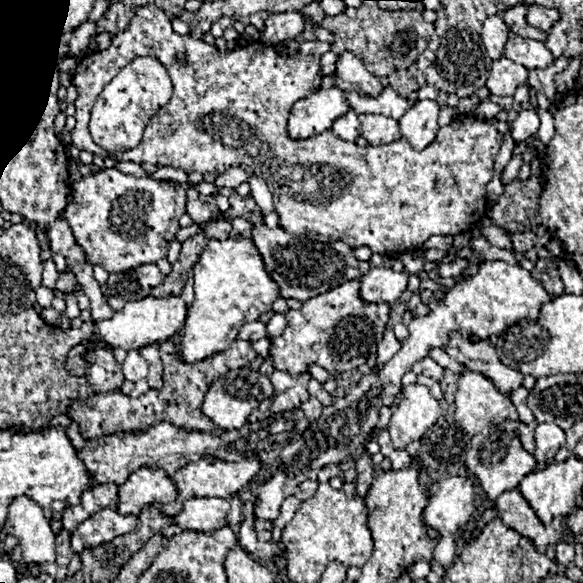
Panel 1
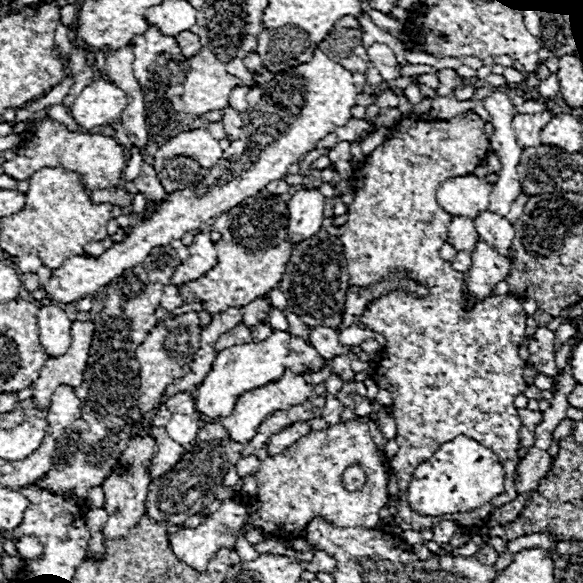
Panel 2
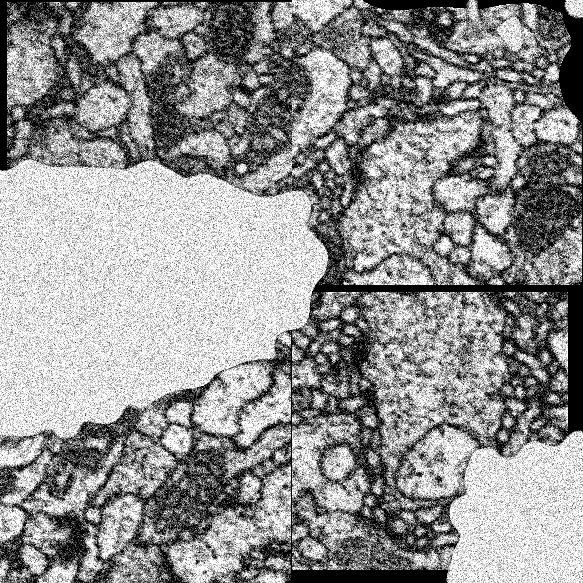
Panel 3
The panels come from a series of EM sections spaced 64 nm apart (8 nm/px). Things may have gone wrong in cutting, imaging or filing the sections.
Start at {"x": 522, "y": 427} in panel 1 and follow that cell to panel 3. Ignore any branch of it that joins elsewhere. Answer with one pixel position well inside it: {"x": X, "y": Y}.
{"x": 195, "y": 48}

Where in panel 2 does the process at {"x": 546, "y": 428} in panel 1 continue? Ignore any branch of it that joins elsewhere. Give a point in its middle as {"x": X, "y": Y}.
{"x": 173, "y": 17}

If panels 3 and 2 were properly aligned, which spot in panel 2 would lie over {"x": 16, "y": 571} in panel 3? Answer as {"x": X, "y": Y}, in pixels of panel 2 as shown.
{"x": 17, "y": 559}

